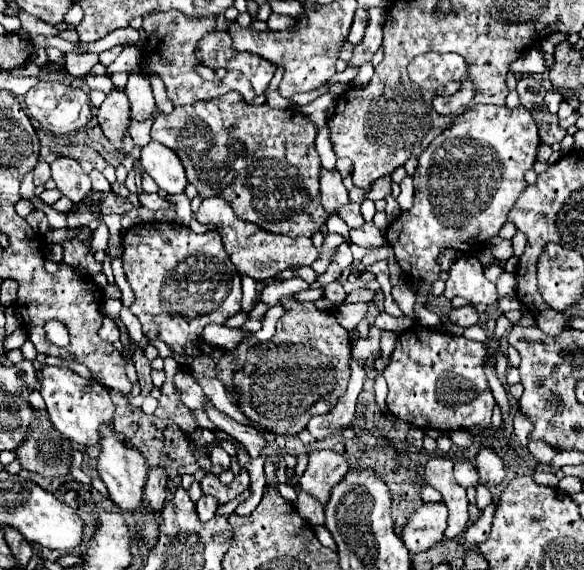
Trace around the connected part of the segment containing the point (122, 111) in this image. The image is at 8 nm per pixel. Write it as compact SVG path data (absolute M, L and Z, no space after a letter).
M114 87L106 95L106 101L98 107L96 115L104 135L116 145L116 149L122 149L122 135L130 123L130 105L126 93Z

